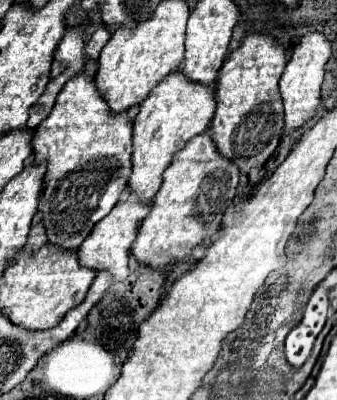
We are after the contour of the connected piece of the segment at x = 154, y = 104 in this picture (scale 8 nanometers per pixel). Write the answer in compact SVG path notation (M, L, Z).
M180 68L162 78L160 84L140 104L140 112L134 120L134 152L132 152L132 176L128 186L142 200L152 200L162 184L164 168L172 162L172 156L184 148L184 144L196 134L204 132L216 110L216 86L206 86L190 80Z

